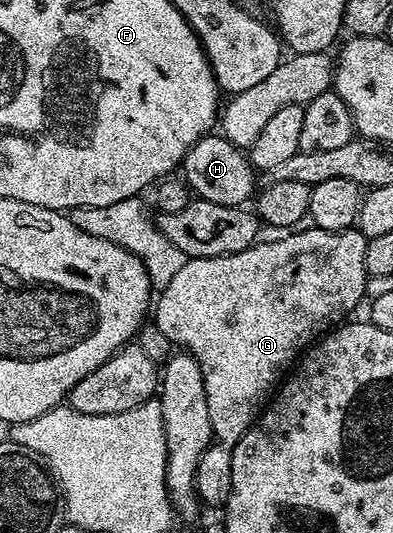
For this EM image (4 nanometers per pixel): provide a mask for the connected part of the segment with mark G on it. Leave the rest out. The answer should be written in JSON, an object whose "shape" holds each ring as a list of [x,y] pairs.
{"shape":[[[312,228],[307,230],[307,234],[290,231],[282,236],[285,236],[282,240],[262,239],[253,247],[233,252],[230,256],[195,256],[186,259],[185,265],[179,270],[179,274],[175,274],[175,278],[171,278],[171,282],[167,282],[167,286],[160,289],[159,295],[161,297],[158,300],[156,297],[155,300],[155,312],[157,308],[155,324],[159,330],[170,339],[173,346],[193,356],[195,362],[199,362],[199,366],[203,370],[203,386],[207,390],[207,414],[211,414],[211,430],[215,433],[218,441],[221,439],[236,442],[240,440],[243,434],[247,434],[247,430],[257,423],[258,416],[261,415],[270,397],[274,395],[275,389],[282,383],[283,377],[290,371],[294,361],[318,337],[328,333],[334,327],[335,322],[345,318],[340,318],[340,316],[347,315],[365,296],[365,282],[367,279],[365,274],[365,246],[367,238],[360,230],[328,232],[322,228]]]}

